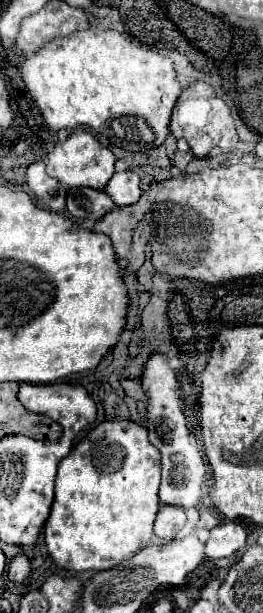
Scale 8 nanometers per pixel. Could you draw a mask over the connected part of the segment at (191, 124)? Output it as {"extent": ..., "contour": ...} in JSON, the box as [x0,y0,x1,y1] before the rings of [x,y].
{"extent":[169,81,239,159],"contour":[[[195,81],[195,85],[187,85],[183,89],[183,93],[179,95],[177,105],[173,109],[169,131],[177,139],[185,139],[189,143],[193,155],[199,159],[207,157],[209,151],[217,145],[221,145],[221,149],[227,151],[227,149],[233,149],[239,141],[229,107],[225,105],[223,99],[219,99],[215,95],[215,91],[205,81]]]}

